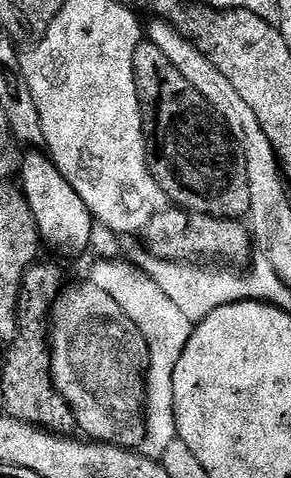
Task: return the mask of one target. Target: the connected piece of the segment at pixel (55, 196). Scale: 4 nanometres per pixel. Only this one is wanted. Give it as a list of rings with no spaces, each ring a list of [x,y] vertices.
[[[32,149],[23,154],[19,167],[20,189],[32,209],[33,219],[37,223],[39,238],[52,247],[53,251],[70,259],[82,254],[92,241],[96,220],[83,198],[76,193],[72,185],[53,163],[47,154]]]

